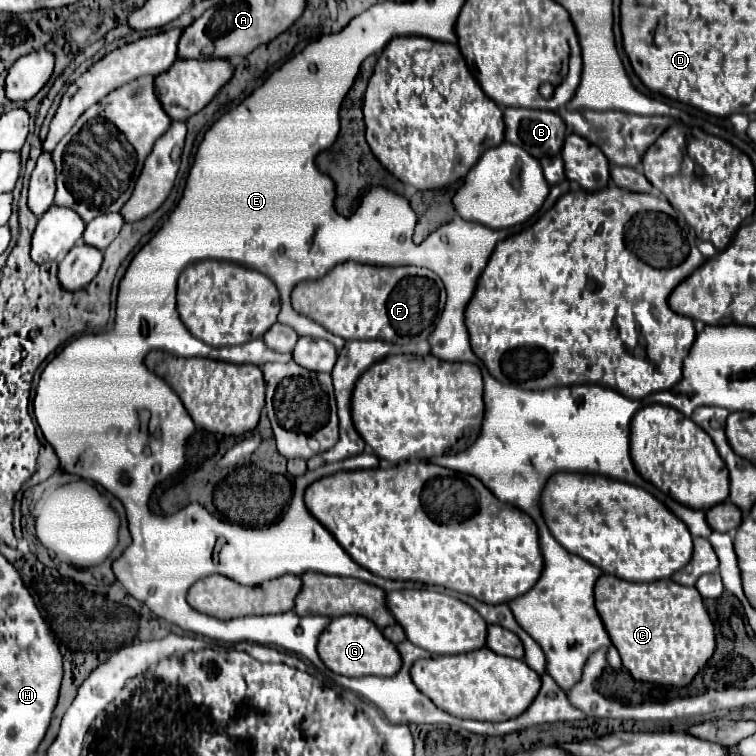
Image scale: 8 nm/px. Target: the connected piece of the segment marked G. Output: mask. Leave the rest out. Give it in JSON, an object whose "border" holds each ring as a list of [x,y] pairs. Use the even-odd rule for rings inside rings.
{"border":[[[339,616],[329,622],[317,642],[317,652],[323,664],[341,676],[393,676],[401,668],[401,656],[381,630],[365,616]]]}

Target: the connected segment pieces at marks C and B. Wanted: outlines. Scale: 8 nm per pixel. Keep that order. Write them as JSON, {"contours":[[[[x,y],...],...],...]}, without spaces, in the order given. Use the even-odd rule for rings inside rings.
{"contours":[[[[601,574],[595,584],[595,608],[613,646],[619,650],[623,666],[635,680],[687,686],[715,650],[713,622],[701,594],[673,580],[635,584]]],[[[505,108],[505,140],[525,148],[531,156],[557,156],[565,140],[565,122],[557,112],[533,108]]]]}

